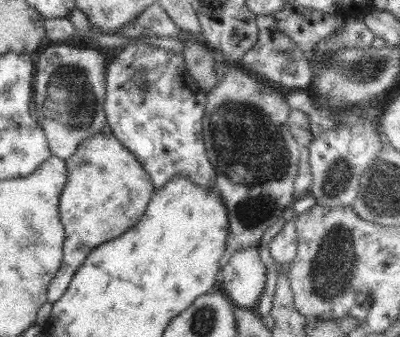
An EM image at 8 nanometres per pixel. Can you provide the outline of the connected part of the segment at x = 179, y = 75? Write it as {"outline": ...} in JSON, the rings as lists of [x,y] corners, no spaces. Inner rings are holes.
{"outline":[[[150,43],[129,44],[110,60],[105,69],[106,95],[103,110],[112,136],[140,161],[150,175],[155,190],[180,174],[187,176],[194,184],[214,188],[216,171],[208,160],[202,137],[202,120],[206,104],[212,96],[200,89],[190,76],[182,53],[165,51]]]}

